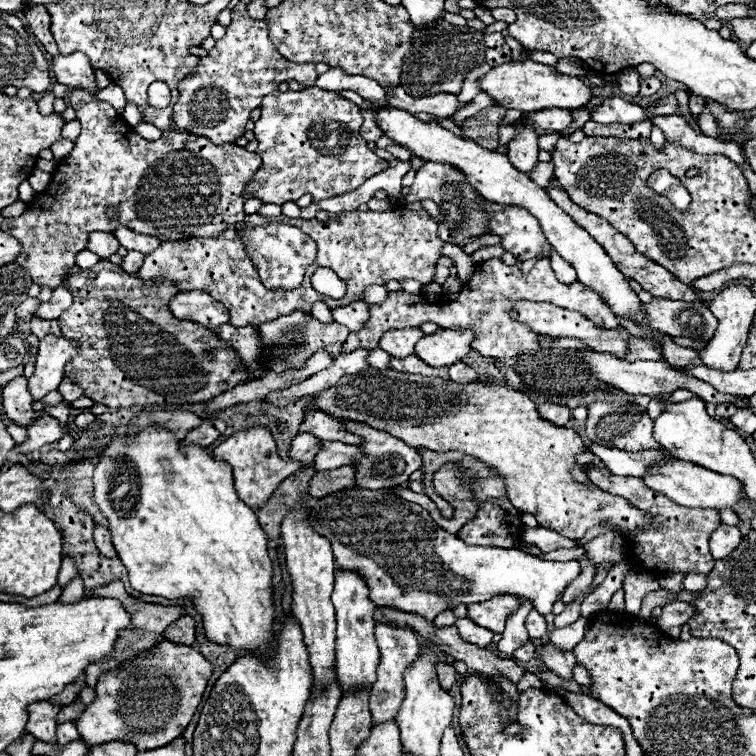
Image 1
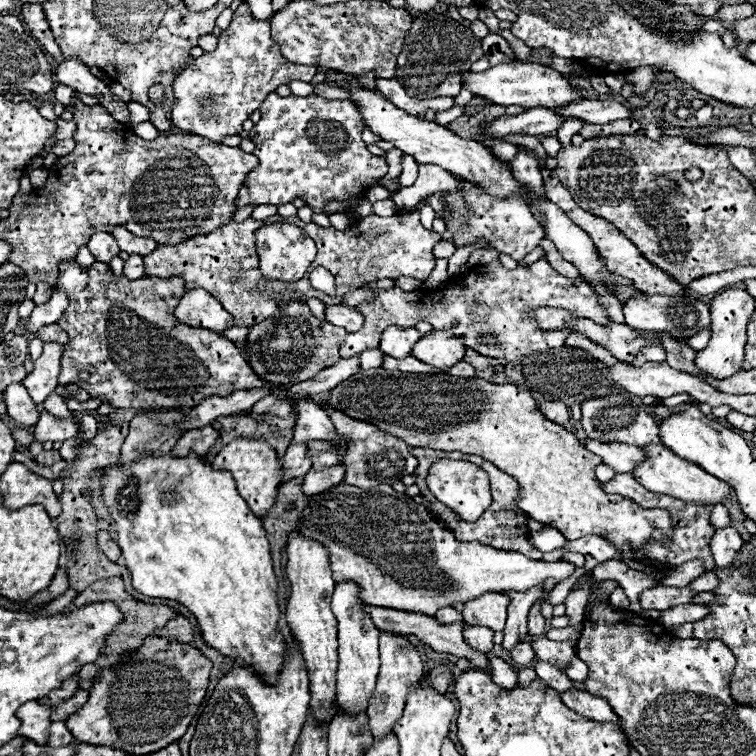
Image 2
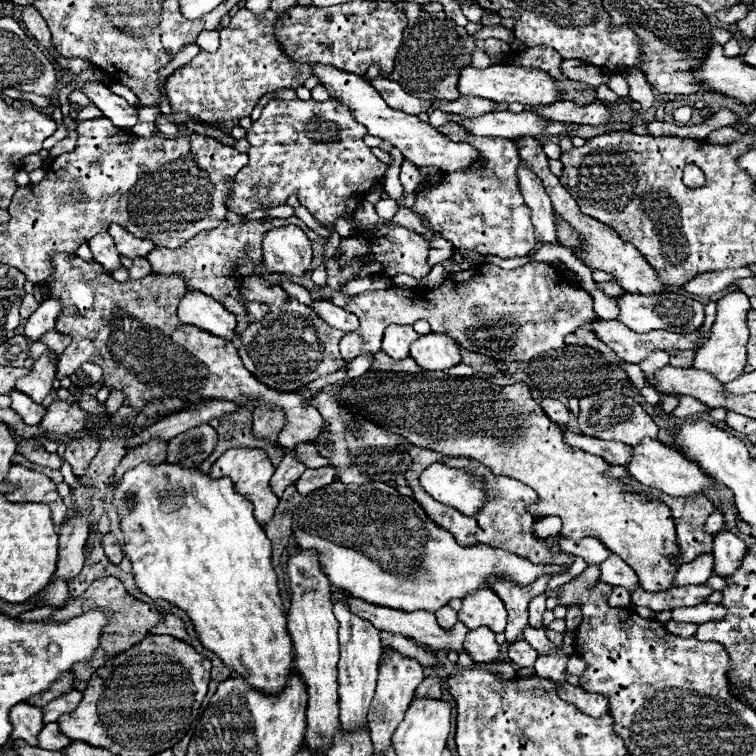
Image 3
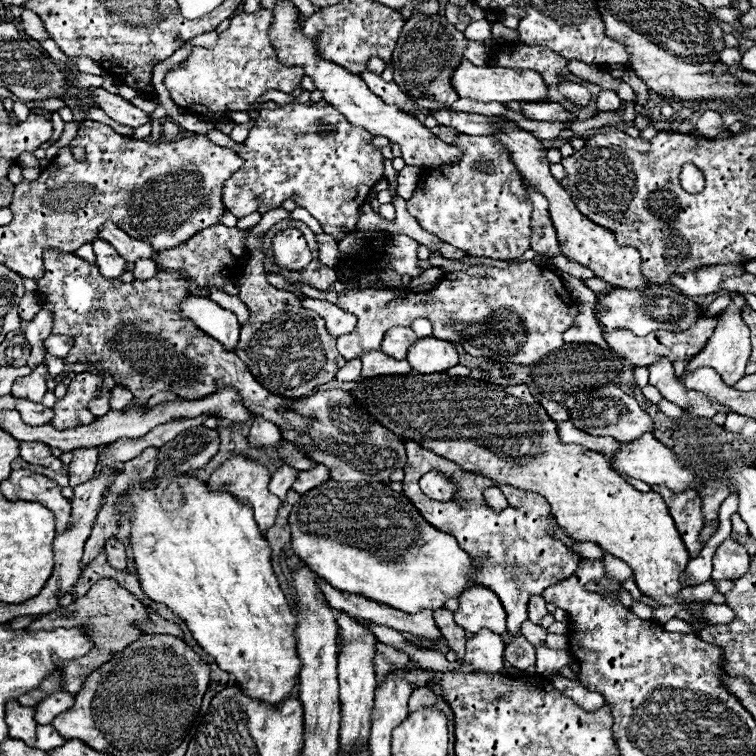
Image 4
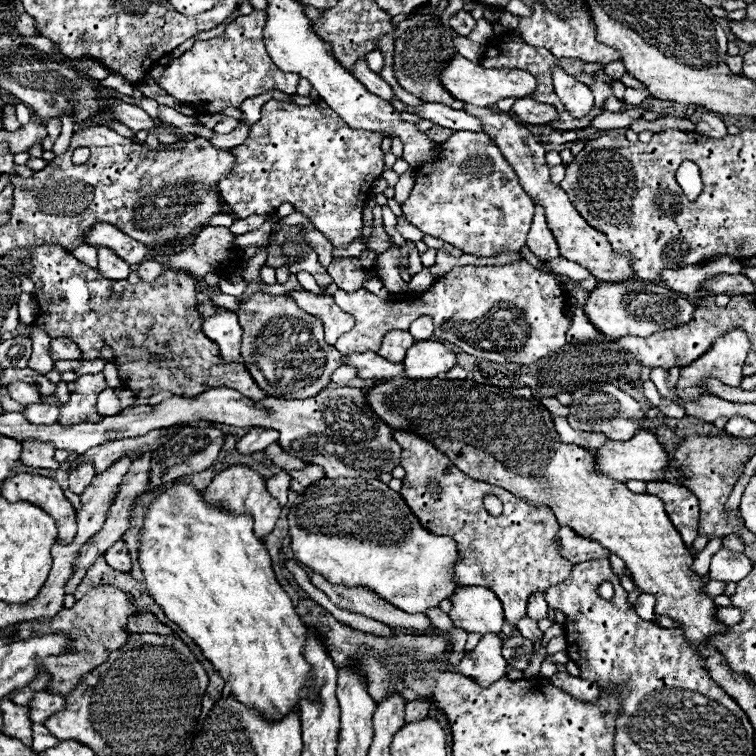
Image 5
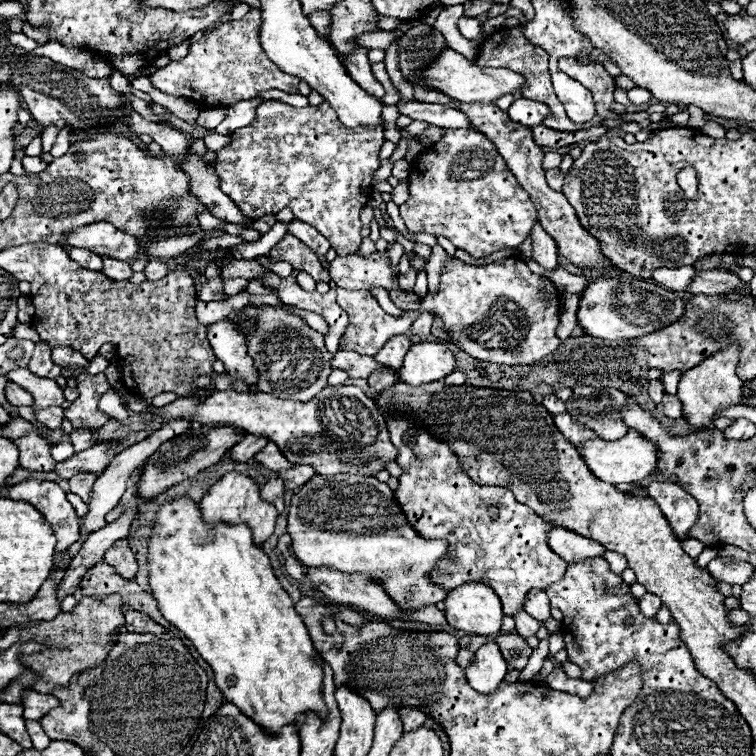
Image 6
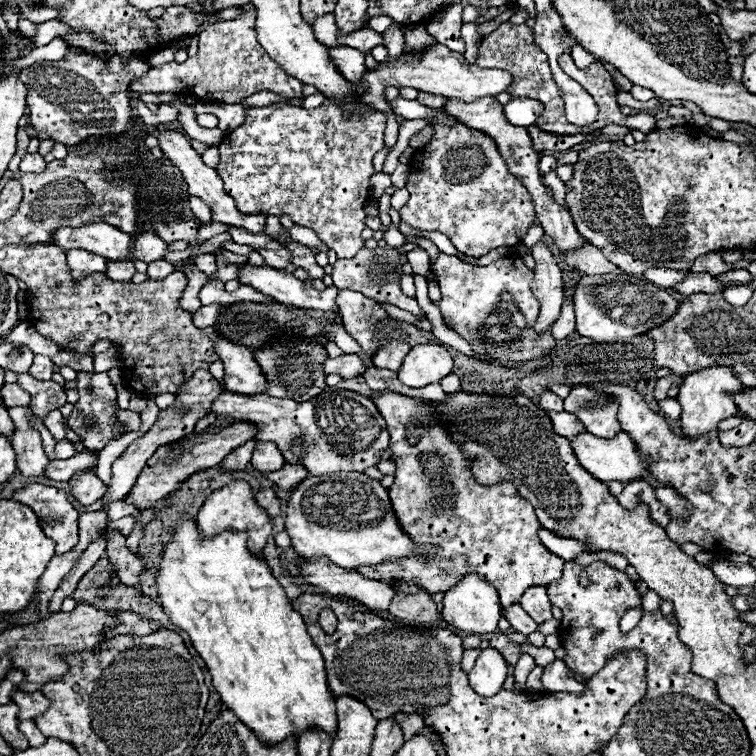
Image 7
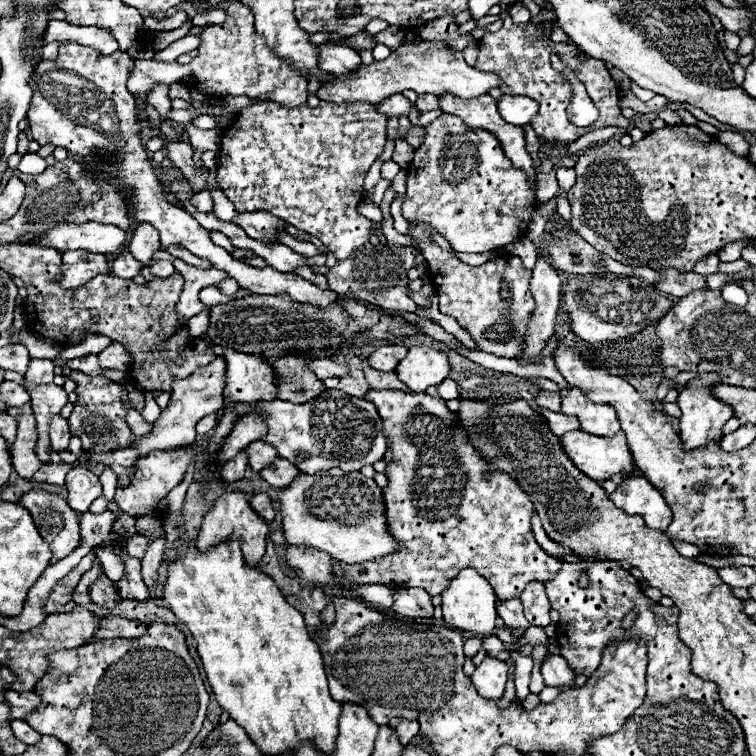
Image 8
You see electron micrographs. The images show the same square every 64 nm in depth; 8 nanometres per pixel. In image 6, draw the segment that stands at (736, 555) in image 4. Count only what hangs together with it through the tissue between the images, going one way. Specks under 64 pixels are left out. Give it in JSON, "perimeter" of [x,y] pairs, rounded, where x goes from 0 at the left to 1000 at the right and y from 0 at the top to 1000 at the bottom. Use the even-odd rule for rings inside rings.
{"perimeter":[[[944,738],[937,749],[937,757],[950,767],[950,770],[963,770],[963,772],[987,772],[995,759],[997,759],[997,749],[989,743],[968,743],[966,738]]]}

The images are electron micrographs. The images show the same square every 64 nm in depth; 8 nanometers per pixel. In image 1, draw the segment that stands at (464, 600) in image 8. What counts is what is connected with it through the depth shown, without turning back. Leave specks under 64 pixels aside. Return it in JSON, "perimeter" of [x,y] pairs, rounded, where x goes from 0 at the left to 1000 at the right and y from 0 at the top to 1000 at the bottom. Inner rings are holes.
{"perimeter":[[[651,788],[648,794],[619,799],[619,817],[651,836],[664,836],[669,815],[685,804],[683,788]]]}

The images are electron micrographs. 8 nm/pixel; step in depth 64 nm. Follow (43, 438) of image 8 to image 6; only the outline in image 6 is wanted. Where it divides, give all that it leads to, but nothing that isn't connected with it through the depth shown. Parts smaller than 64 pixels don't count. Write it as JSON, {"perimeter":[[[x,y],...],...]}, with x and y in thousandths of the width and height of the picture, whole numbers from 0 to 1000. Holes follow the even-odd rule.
{"perimeter":[[[24,487],[16,489],[13,503],[26,508],[29,513],[34,513],[45,525],[45,541],[66,540],[66,537],[79,537],[85,532],[85,521],[82,513],[66,503],[66,500],[53,500],[42,492],[37,492],[34,487]]]}

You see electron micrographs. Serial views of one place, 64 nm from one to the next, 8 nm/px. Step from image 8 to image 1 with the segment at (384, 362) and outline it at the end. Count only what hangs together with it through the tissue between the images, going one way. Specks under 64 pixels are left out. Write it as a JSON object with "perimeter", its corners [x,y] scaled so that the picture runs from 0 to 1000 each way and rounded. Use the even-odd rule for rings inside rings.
{"perimeter":[[[519,434],[508,439],[503,460],[511,463],[519,474],[537,474],[548,468],[548,458],[556,447],[561,447],[561,439],[556,434]]]}

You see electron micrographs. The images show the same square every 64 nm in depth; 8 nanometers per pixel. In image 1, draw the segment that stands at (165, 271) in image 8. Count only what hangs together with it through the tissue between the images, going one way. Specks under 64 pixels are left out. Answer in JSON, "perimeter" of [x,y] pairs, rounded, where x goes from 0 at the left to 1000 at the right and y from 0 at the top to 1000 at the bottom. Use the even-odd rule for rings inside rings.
{"perimeter":[[[169,333],[169,336],[164,339],[159,354],[161,354],[167,362],[180,365],[180,362],[185,360],[185,354],[188,354],[188,344],[190,344],[190,336],[185,336],[185,333]]]}

